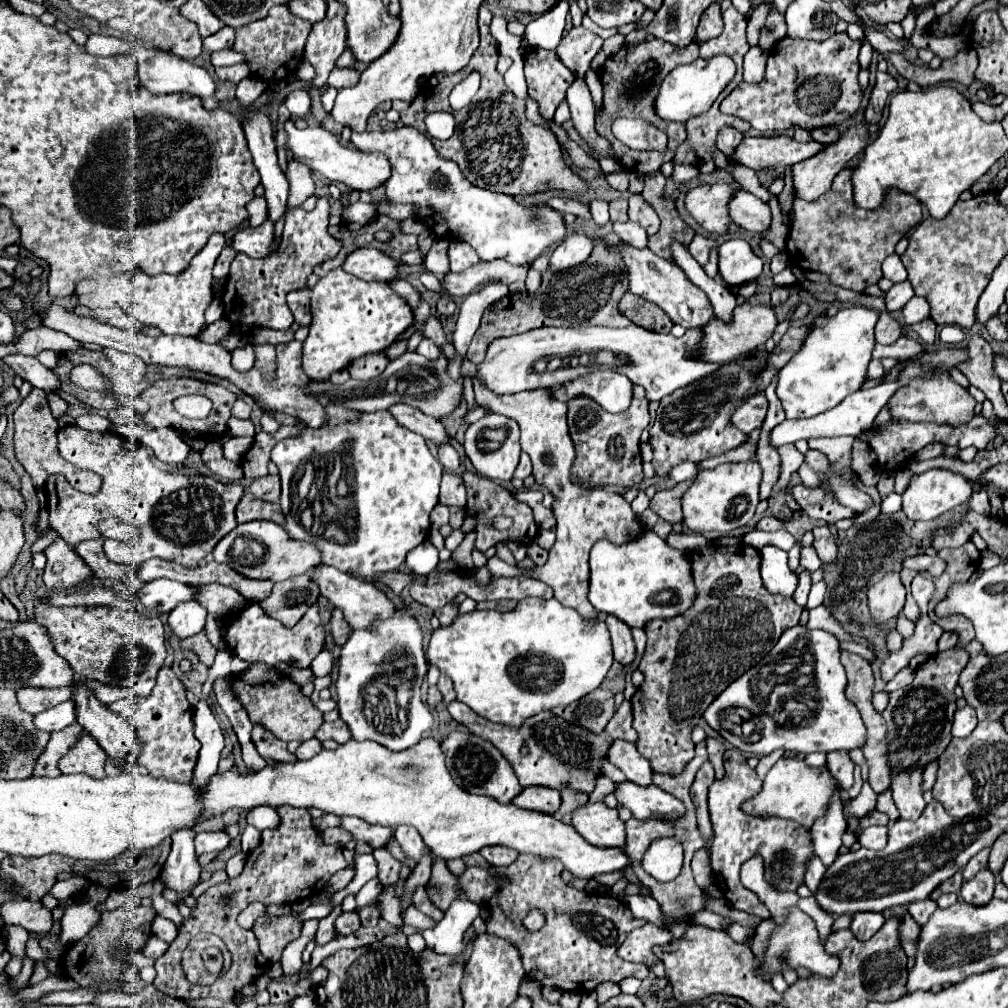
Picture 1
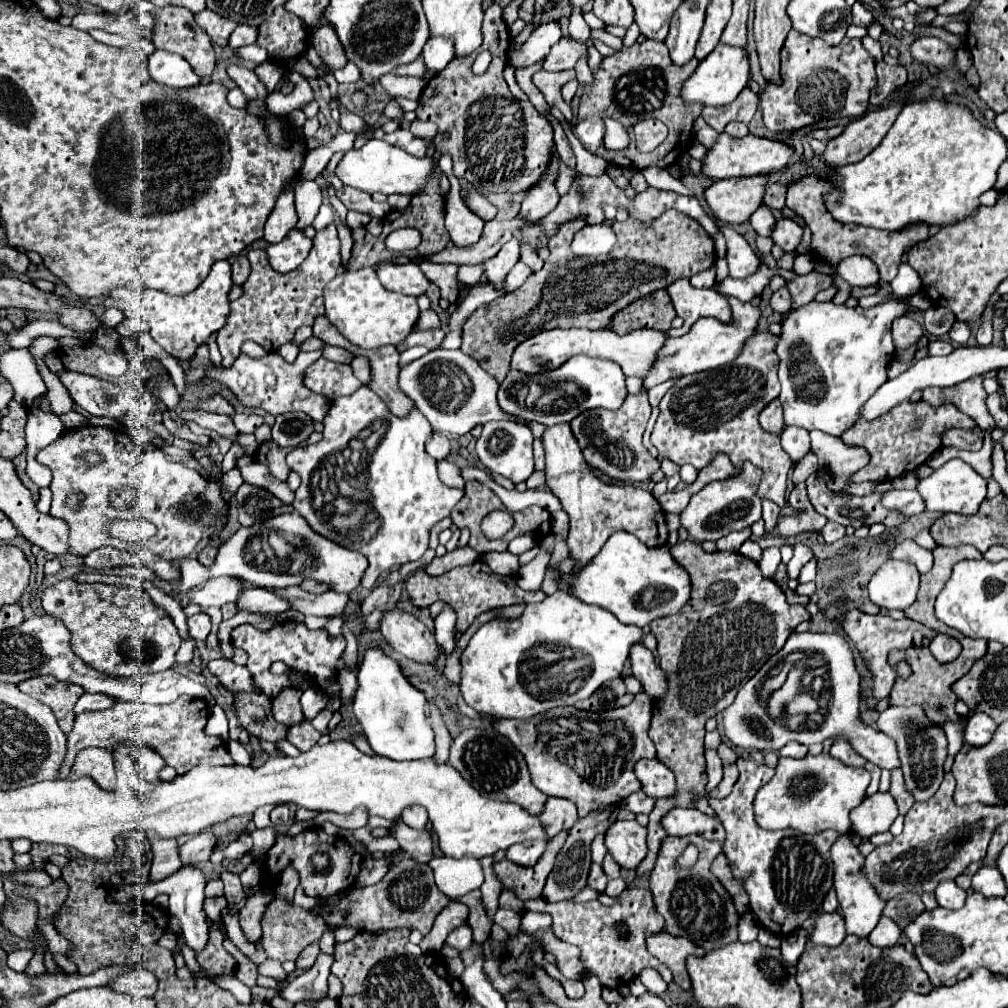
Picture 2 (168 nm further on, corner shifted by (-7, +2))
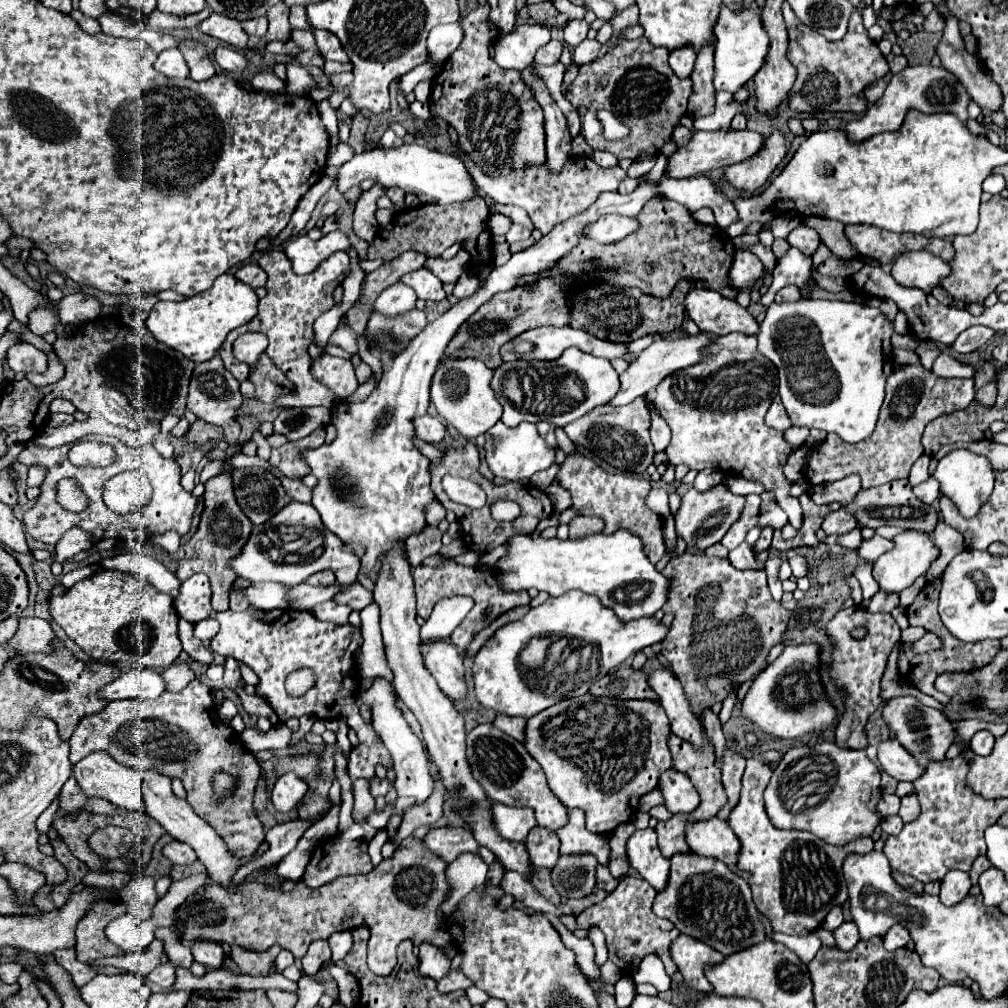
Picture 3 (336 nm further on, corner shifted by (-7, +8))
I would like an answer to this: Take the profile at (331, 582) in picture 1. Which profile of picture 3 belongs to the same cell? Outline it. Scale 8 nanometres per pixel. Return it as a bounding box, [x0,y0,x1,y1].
[423,640,465,698]

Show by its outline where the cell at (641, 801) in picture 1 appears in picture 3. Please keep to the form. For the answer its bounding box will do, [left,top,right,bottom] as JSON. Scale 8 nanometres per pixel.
[685,816,739,864]

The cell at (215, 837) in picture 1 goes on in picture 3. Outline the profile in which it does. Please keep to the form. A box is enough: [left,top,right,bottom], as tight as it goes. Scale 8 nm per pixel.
[163,840,197,864]

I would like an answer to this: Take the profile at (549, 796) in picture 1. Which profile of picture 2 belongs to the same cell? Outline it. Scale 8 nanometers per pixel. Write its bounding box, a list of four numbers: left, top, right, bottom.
[539,798,579,838]

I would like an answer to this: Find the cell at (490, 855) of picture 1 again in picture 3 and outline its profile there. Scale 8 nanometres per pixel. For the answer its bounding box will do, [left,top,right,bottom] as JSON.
[525,826,559,868]

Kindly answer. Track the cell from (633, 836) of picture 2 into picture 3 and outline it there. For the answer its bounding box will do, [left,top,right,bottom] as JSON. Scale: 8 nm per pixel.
[627,828,669,890]

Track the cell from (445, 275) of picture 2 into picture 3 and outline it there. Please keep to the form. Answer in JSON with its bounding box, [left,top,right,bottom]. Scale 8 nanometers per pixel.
[425,248,469,284]

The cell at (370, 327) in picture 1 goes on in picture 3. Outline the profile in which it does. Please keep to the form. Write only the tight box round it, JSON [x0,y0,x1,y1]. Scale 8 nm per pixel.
[371,282,417,318]

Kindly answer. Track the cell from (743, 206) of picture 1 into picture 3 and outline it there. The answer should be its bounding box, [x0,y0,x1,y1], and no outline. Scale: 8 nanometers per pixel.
[787,224,819,254]

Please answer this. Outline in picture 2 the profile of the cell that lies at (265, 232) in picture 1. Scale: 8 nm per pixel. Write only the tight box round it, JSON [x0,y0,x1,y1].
[267,230,313,274]

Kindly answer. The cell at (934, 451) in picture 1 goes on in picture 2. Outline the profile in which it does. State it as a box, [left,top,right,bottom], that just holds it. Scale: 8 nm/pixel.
[941,428,983,452]

